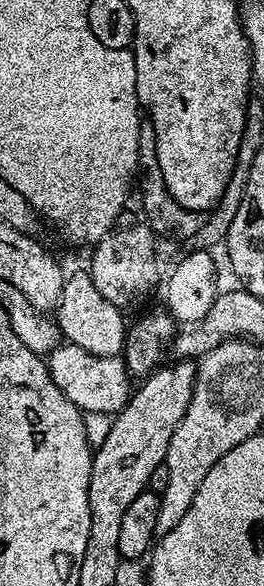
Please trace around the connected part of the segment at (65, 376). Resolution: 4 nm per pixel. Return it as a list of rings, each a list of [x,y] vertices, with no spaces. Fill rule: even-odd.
[[[64,341],[53,349],[46,362],[54,385],[58,385],[58,389],[62,389],[64,396],[81,412],[93,411],[111,416],[128,404],[130,372],[120,355],[96,356],[74,343]]]

